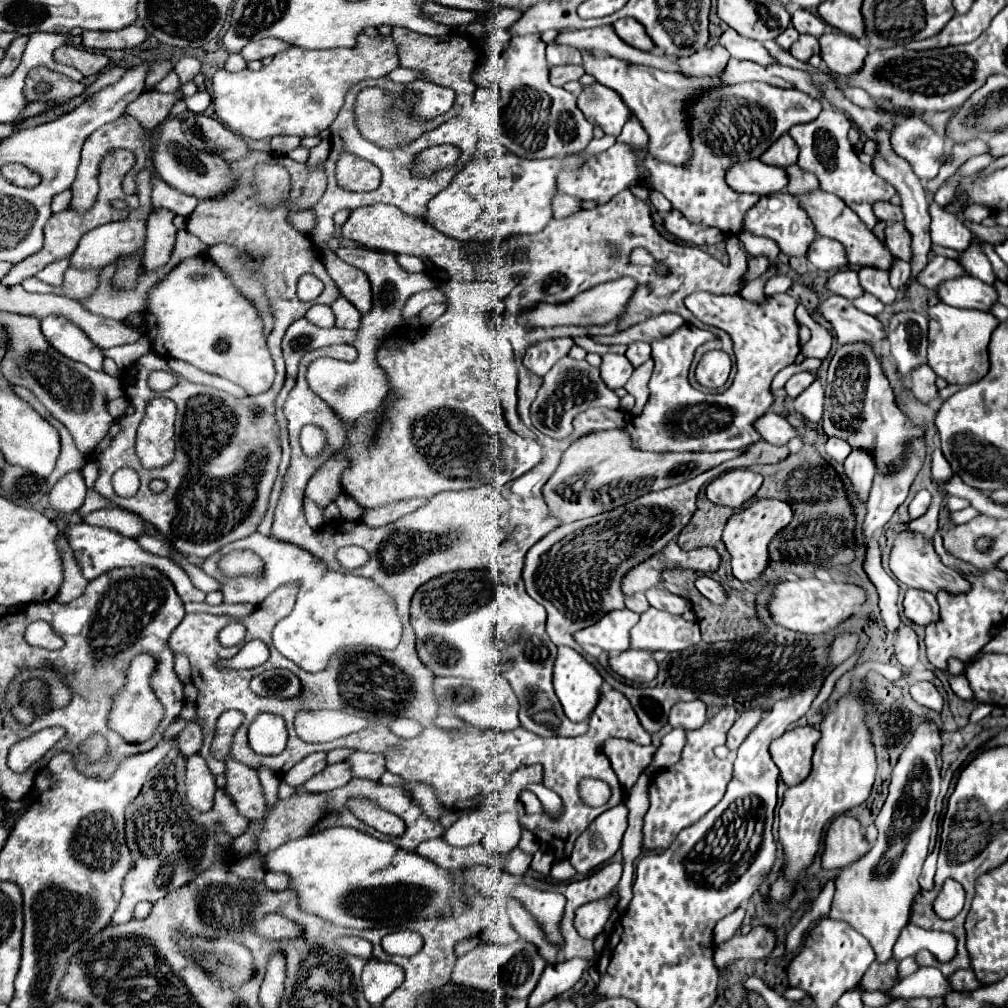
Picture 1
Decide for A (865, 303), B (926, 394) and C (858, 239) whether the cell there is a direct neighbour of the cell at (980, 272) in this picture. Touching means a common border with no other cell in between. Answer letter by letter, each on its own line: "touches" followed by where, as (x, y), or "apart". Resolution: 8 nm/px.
A: apart
B: apart
C: apart

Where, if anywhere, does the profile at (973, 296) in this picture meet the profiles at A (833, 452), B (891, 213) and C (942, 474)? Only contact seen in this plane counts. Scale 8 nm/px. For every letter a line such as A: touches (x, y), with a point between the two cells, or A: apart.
A: apart
B: apart
C: apart

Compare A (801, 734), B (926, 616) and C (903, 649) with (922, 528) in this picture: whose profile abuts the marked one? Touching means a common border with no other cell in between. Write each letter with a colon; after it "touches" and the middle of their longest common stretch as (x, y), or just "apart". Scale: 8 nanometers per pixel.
A: apart
B: apart
C: apart

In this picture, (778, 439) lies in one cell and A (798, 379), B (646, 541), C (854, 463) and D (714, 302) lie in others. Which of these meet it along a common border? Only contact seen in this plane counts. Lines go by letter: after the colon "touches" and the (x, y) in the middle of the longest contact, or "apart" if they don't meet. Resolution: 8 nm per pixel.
A: apart
B: touches (772, 443)
C: apart
D: touches (758, 420)

